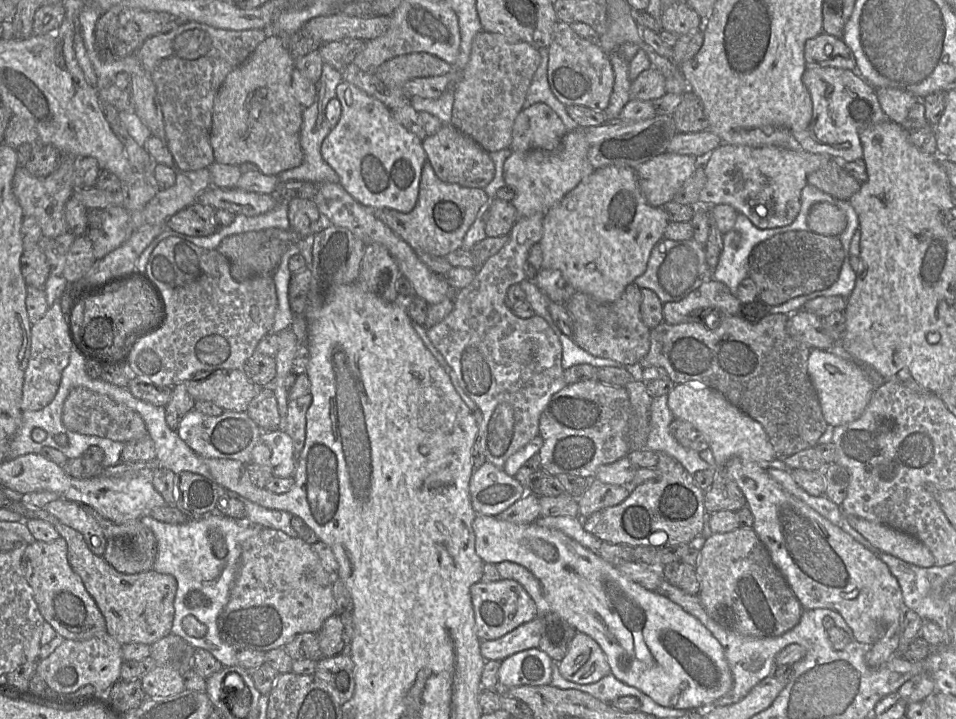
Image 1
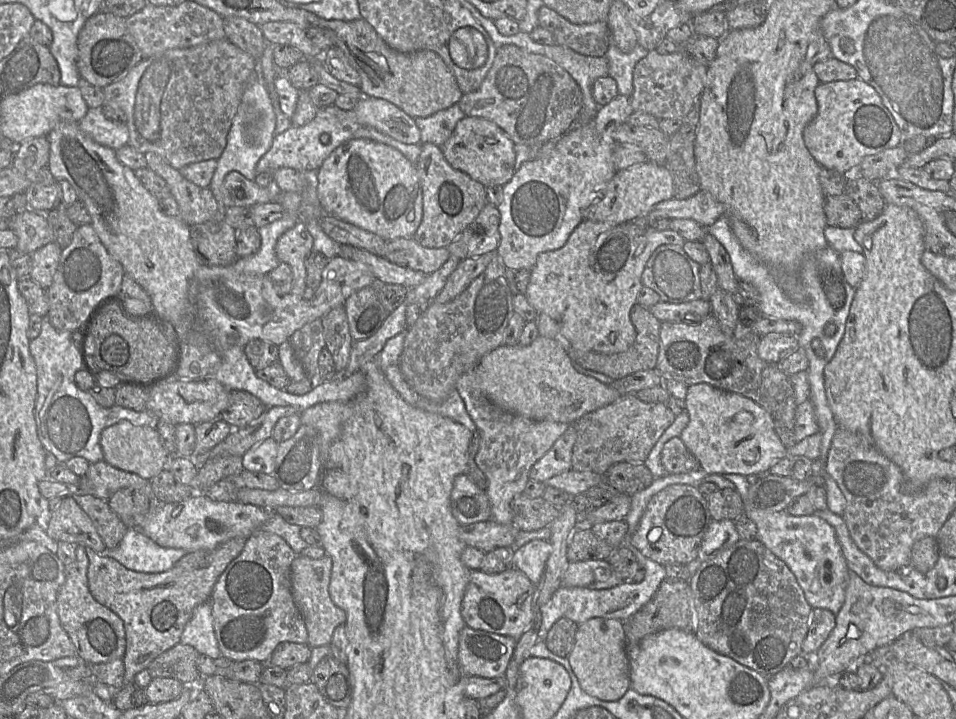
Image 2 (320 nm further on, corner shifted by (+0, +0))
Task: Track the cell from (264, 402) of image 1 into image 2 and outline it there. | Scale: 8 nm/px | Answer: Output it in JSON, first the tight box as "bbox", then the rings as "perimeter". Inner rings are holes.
{"bbox":[220,391,268,429],"perimeter":[[[230,391],[226,409],[220,419],[235,429],[244,428],[258,420],[268,409],[259,398],[247,391]]]}

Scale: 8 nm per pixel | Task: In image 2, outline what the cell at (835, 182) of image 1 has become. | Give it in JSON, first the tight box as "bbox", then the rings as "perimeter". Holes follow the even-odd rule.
{"bbox":[824,195,862,228],"perimeter":[[[847,195],[826,197],[824,213],[828,226],[856,228],[862,221],[862,214],[857,204]]]}

